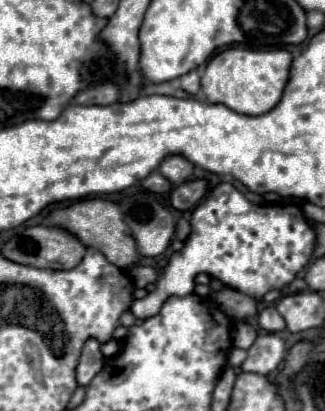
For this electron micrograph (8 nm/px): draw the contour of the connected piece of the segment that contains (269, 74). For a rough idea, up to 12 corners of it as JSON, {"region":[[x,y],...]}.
{"region":[[230,47],[201,78],[209,102],[265,114],[289,80],[287,50]]}

